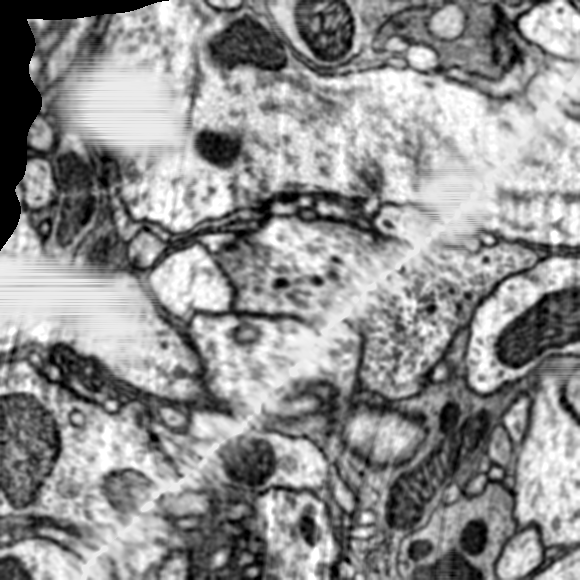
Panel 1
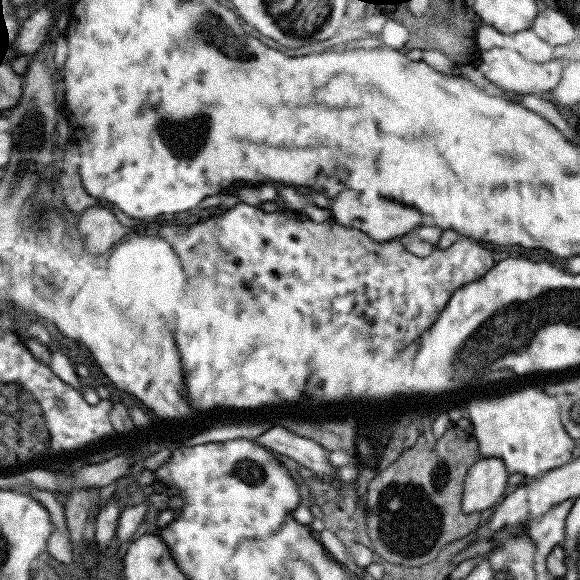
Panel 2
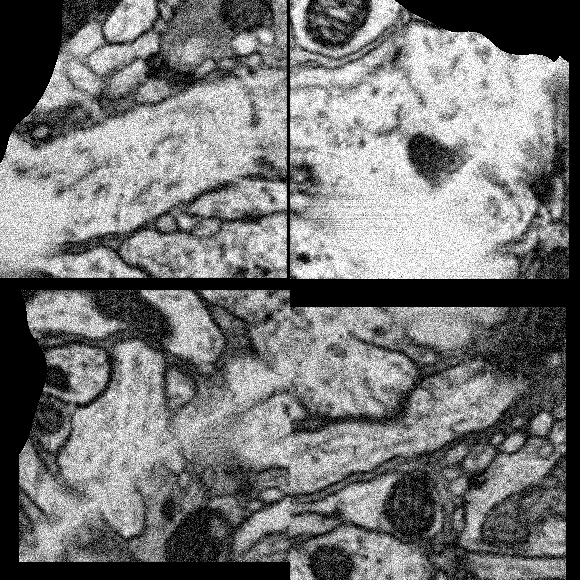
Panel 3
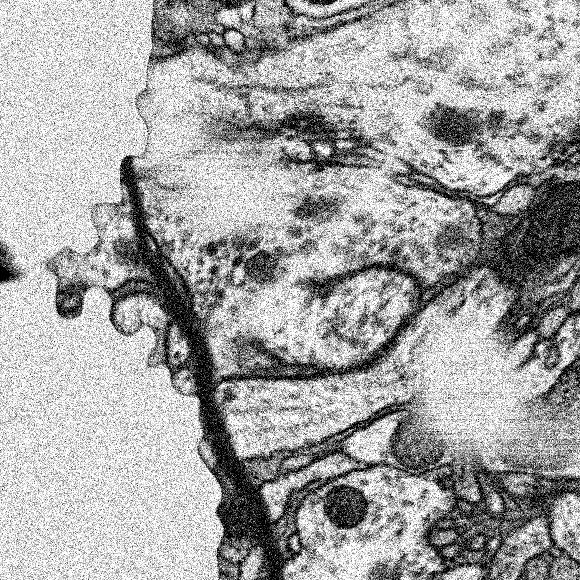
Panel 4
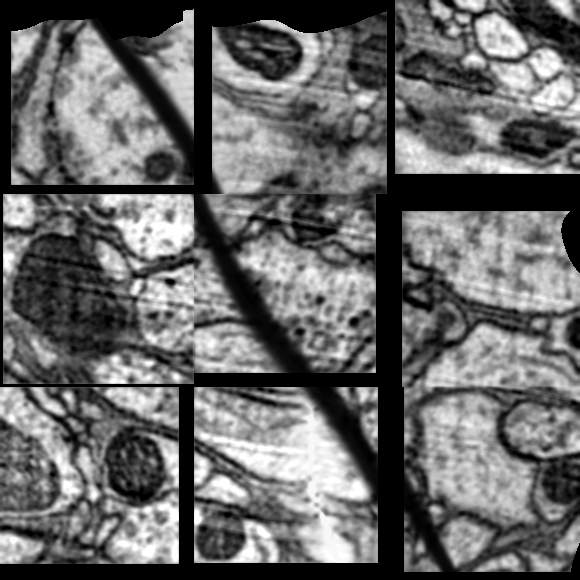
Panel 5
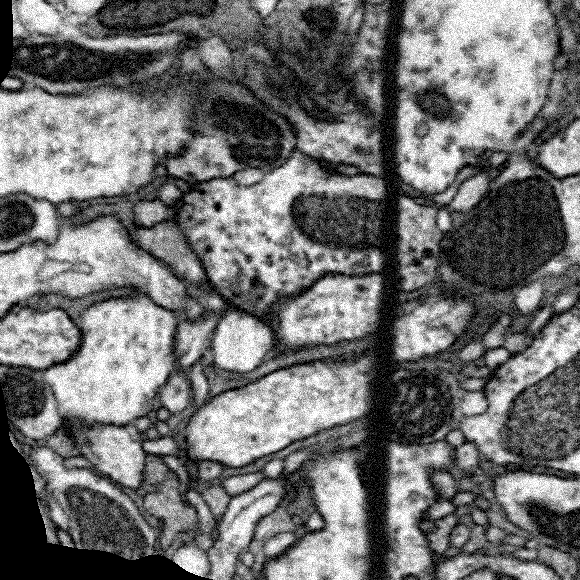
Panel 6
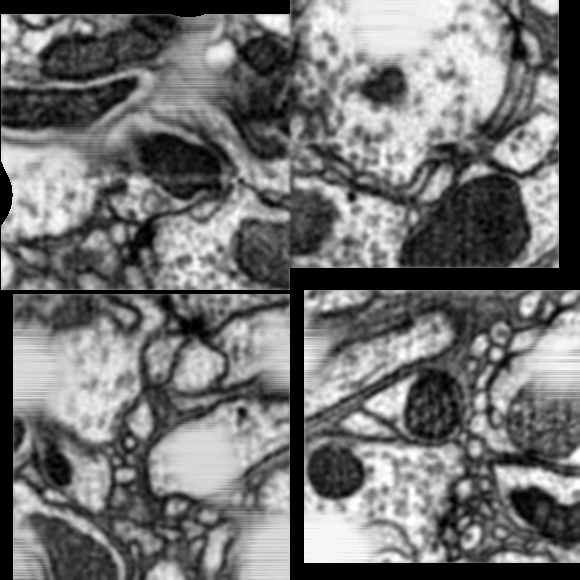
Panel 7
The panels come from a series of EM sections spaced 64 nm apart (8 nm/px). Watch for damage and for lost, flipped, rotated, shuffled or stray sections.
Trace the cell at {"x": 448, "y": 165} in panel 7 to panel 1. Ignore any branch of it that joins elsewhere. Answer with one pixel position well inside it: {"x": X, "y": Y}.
{"x": 143, "y": 250}

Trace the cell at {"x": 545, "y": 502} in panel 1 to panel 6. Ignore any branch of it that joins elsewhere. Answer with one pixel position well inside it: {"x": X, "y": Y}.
{"x": 124, "y": 353}

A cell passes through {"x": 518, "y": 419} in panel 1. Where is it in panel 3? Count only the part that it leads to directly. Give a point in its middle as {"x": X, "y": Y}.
{"x": 180, "y": 386}

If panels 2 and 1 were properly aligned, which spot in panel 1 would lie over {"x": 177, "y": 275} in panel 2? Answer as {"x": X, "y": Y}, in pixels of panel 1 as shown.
{"x": 216, "y": 281}

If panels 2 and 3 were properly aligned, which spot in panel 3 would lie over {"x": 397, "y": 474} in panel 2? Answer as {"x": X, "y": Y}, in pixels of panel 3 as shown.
{"x": 217, "y": 502}

